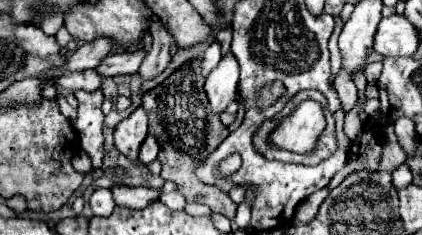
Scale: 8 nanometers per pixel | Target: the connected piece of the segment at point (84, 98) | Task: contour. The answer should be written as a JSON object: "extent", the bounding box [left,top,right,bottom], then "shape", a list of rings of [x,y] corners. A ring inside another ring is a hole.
{"extent":[74,90,104,170],"shape":[[[78,90],[76,98],[78,98],[80,106],[78,106],[78,120],[74,122],[74,128],[78,132],[80,148],[92,160],[92,168],[98,170],[98,168],[102,168],[102,160],[104,160],[104,146],[102,146],[104,114],[100,110],[104,96],[100,90],[96,90],[96,92]]]}

